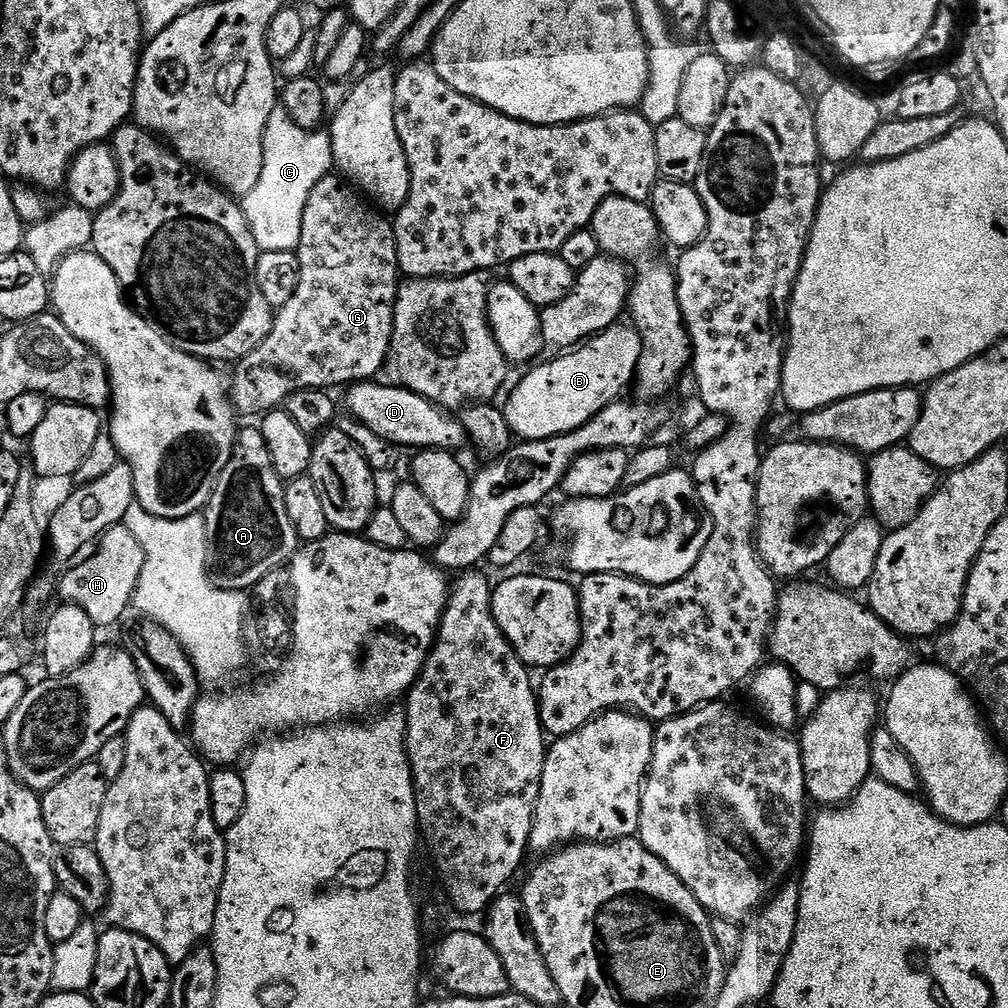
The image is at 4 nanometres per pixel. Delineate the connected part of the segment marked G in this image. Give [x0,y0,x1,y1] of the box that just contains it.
[230,174,402,417]

